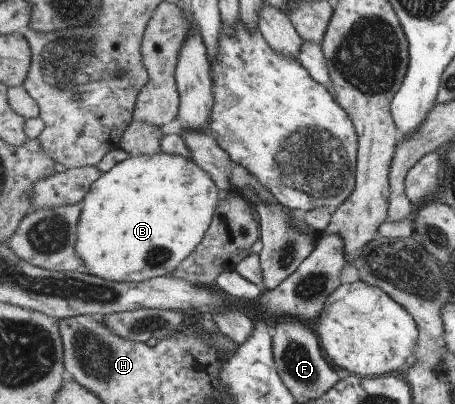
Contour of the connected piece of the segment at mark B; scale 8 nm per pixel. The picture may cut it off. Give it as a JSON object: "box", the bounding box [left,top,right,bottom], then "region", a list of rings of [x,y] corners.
{"box":[76,151,219,282],"region":[[[161,151],[156,155],[139,155],[120,162],[101,175],[81,202],[83,210],[76,249],[84,260],[82,271],[117,282],[141,282],[171,275],[208,233],[219,206],[219,189],[212,176],[185,155]]]}

